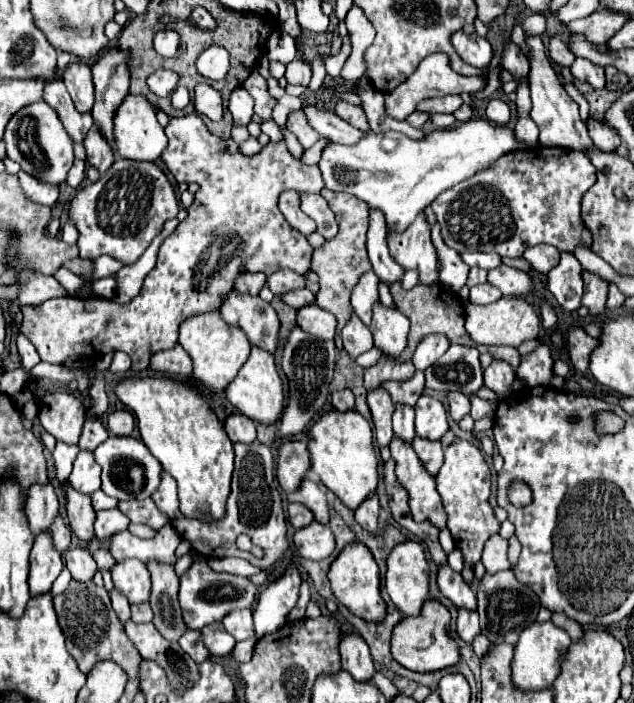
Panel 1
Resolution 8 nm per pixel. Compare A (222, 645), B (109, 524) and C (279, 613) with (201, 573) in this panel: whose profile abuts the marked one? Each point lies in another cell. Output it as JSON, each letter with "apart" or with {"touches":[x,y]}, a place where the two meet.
{"A":{"touches":[209,623]},"B":"apart","C":{"touches":[256,598]}}

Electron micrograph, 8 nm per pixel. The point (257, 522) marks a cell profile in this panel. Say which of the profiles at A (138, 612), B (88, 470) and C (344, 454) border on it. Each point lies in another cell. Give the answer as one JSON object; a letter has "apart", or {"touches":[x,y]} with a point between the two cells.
{"A":"apart","B":"apart","C":"apart"}

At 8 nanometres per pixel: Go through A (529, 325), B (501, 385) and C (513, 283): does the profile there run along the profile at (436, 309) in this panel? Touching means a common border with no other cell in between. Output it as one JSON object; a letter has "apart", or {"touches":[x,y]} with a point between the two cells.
{"A":{"touches":[477,341]},"B":{"touches":[505,361]},"C":"apart"}

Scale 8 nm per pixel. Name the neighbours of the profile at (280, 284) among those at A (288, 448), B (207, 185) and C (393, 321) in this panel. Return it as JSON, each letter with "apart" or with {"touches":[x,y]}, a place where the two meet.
{"A":"apart","B":{"touches":[288,269]},"C":"apart"}

